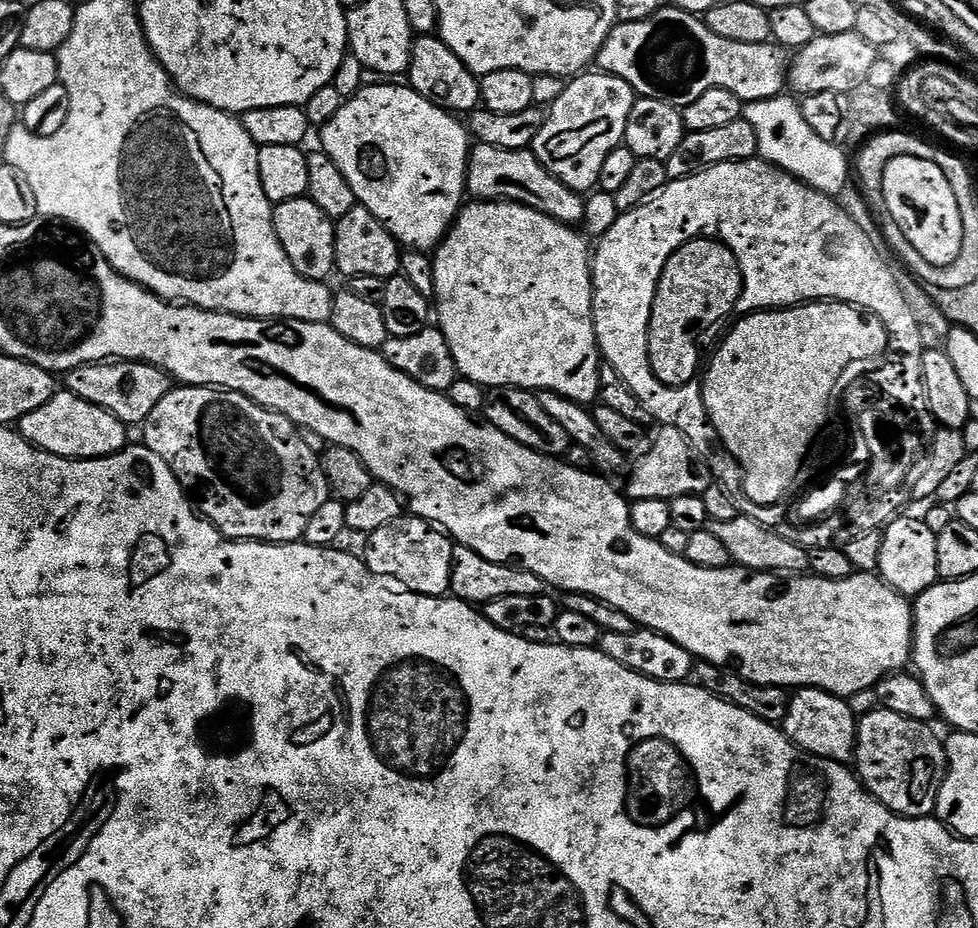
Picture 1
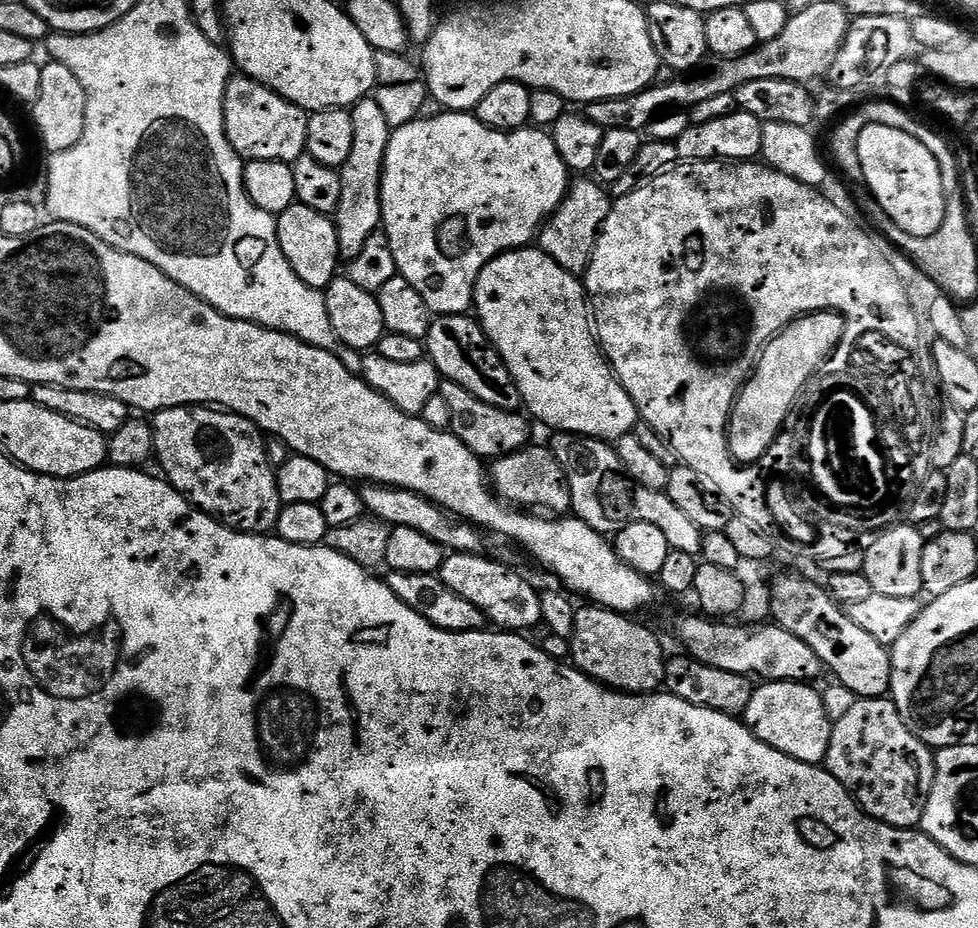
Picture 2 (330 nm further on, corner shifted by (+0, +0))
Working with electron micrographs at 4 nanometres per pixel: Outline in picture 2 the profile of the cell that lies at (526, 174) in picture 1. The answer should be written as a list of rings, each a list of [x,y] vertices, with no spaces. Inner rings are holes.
[[[580,178],[577,180],[580,181],[577,184],[575,181],[569,187],[564,201],[558,206],[551,220],[541,227],[538,233],[538,247],[550,258],[554,258],[554,262],[558,262],[562,270],[580,278],[590,266],[596,239],[600,236],[600,231],[610,214],[614,200],[595,179]]]

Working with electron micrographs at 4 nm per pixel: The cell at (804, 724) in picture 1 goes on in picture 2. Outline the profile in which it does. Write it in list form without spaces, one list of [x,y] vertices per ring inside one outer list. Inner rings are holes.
[[[795,680],[761,683],[750,698],[750,706],[746,706],[742,719],[766,746],[774,746],[774,750],[798,762],[820,766],[828,753],[834,721],[826,714],[823,695],[812,687],[811,683]]]

